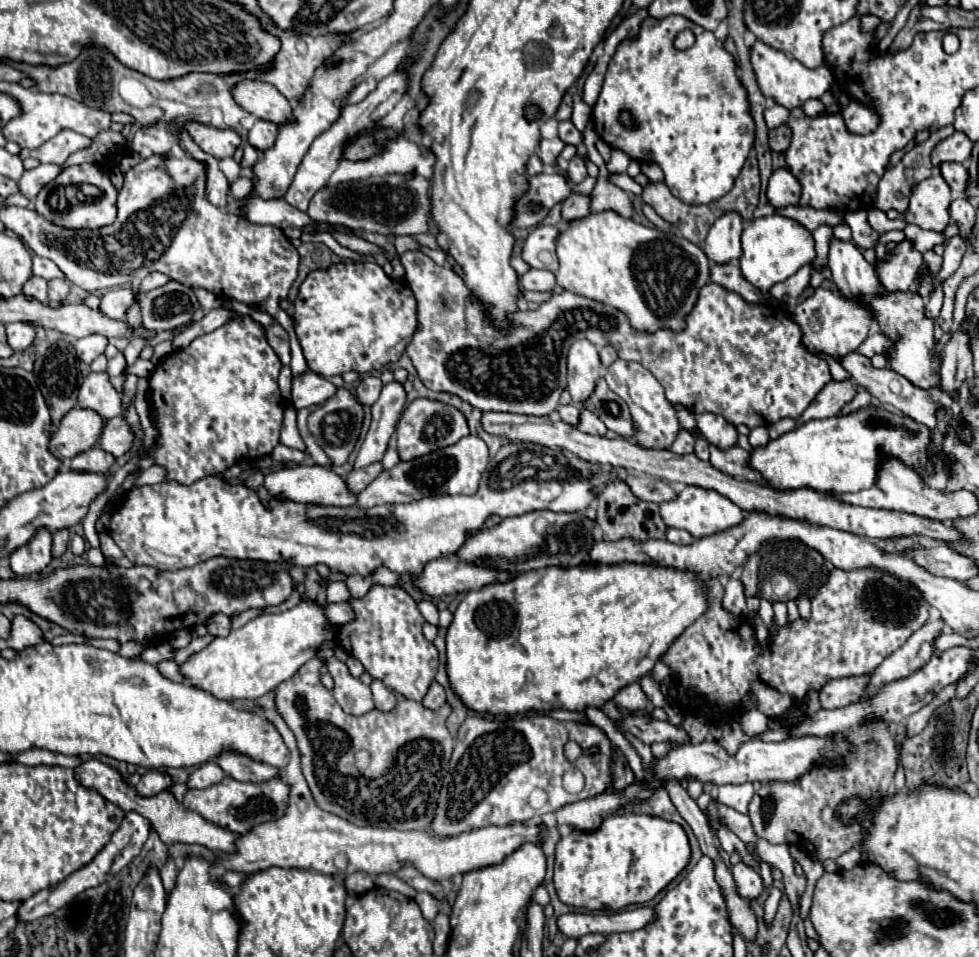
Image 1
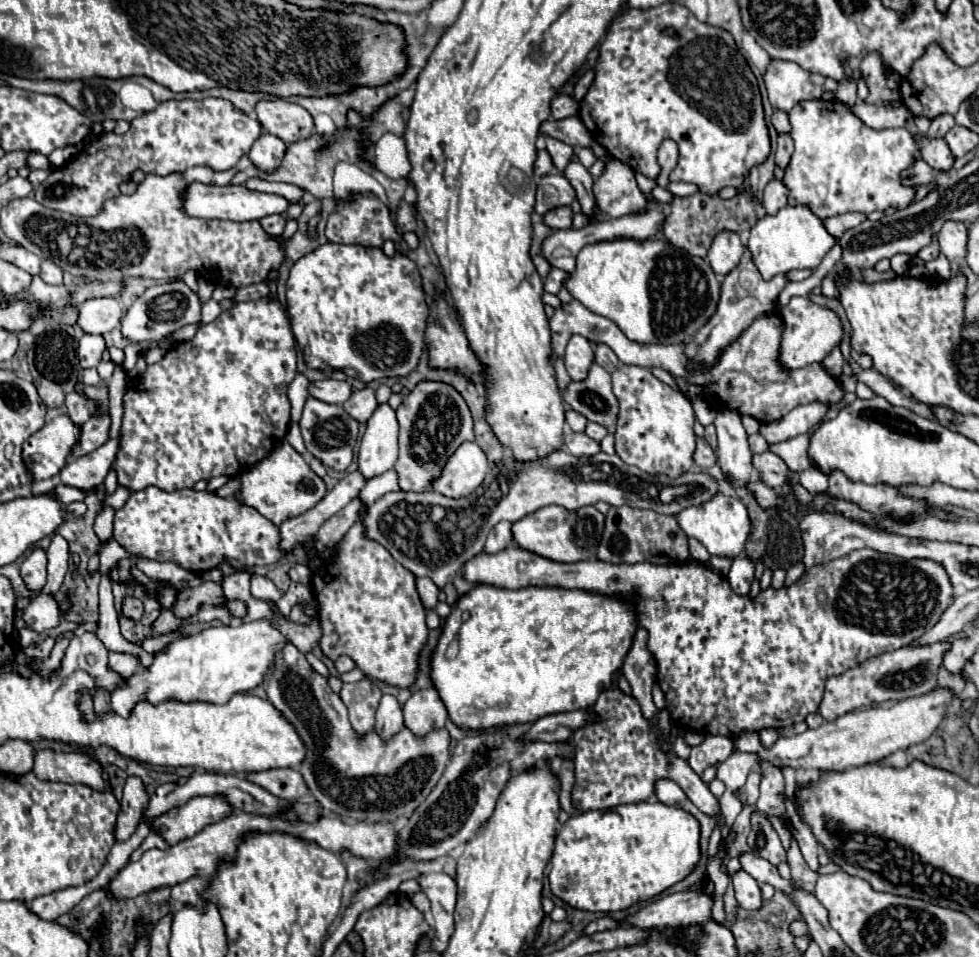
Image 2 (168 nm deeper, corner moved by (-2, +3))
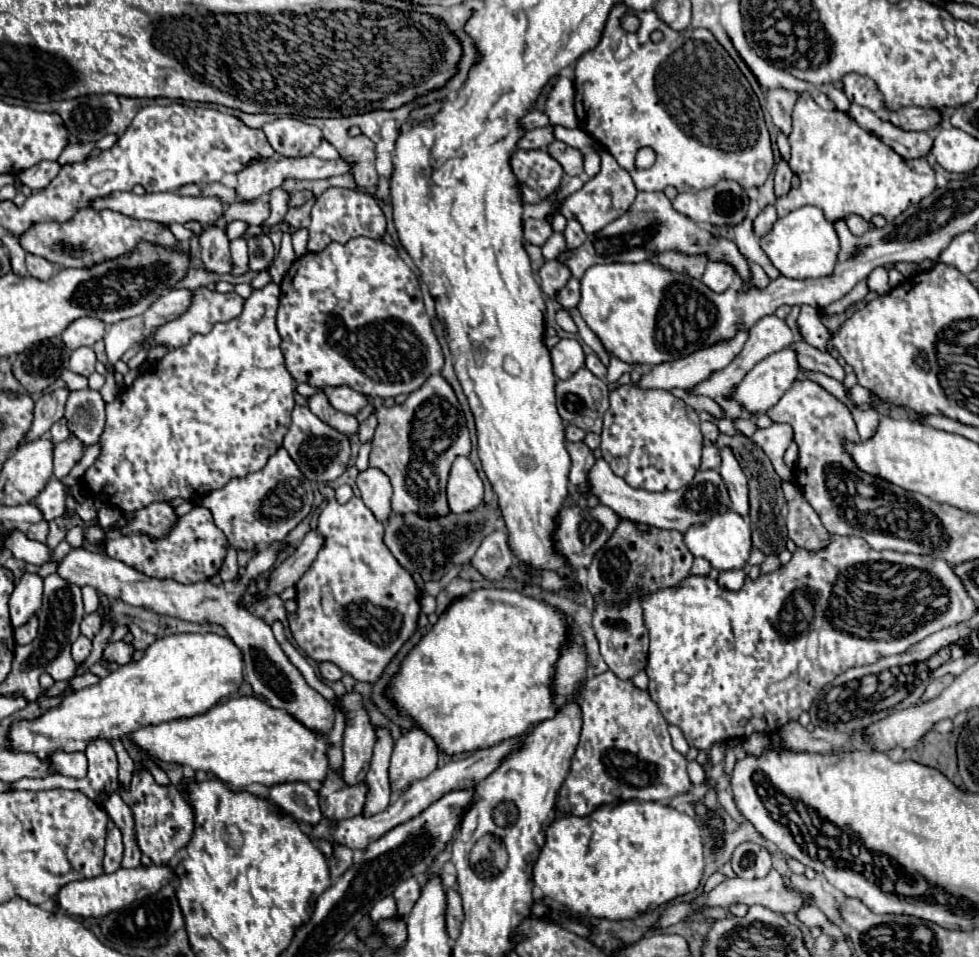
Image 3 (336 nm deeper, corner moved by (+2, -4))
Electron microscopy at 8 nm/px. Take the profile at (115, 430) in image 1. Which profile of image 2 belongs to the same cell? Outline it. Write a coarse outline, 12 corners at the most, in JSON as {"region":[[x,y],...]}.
{"region":[[91,417],[81,427],[73,457],[95,451],[109,439],[111,417]]}

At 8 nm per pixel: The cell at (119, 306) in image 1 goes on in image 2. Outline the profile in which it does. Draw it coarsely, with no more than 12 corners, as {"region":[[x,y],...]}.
{"region":[[89,299],[77,325],[93,335],[119,327],[119,299]]}

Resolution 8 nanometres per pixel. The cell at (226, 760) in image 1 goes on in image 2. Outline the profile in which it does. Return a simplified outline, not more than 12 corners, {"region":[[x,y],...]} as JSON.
{"region":[[293,767],[247,773],[245,779],[285,801],[307,793]]}

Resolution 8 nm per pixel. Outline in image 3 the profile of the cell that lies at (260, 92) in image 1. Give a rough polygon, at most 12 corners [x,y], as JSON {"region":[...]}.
{"region":[[291,116],[265,124],[273,150],[309,156],[323,140],[317,126]]}

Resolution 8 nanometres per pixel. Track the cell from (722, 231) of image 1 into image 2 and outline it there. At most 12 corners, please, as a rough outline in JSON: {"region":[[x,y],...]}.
{"region":[[733,231],[715,235],[707,259],[723,277],[737,267],[743,243]]}

